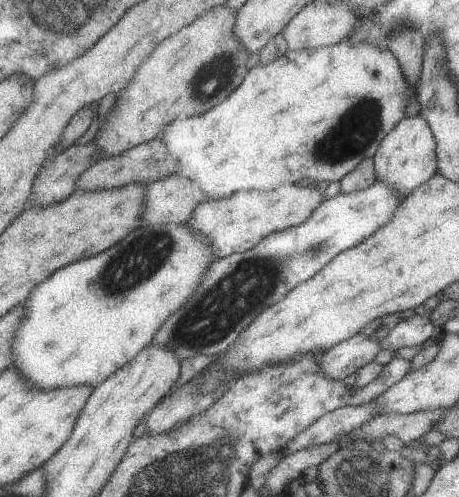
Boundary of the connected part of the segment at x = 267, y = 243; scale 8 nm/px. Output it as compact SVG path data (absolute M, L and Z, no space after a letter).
M376 180L363 190L347 194L338 192L334 197L326 197L309 215L309 218L304 220L304 223L269 233L246 251L212 260L196 291L189 296L180 309L172 312L168 319L161 323L150 344L168 348L181 360L192 357L196 353L208 355L208 357L220 355L235 342L239 333L244 331L244 328L252 323L252 320L264 311L264 308L282 299L293 287L296 287L296 284L310 279L335 255L355 246L380 229L392 217L393 211L403 199L388 184L380 180Z

